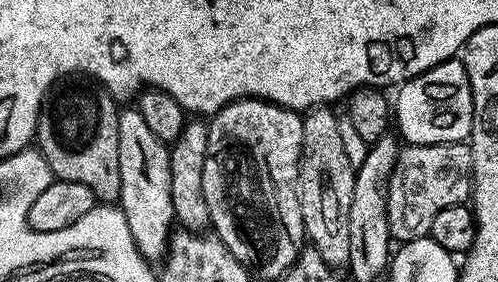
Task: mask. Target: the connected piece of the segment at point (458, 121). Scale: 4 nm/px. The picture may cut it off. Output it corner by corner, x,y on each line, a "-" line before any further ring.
450,60
400,83
395,98
395,126
401,129
400,137
410,146
430,146
444,142
465,142
473,133
473,97
464,61

